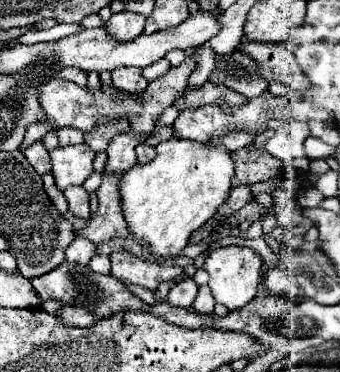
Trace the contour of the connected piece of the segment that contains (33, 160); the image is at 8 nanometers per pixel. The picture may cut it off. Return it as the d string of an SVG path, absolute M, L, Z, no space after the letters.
M35 141L35 143L33 143L31 147L27 147L23 153L25 153L27 161L35 167L37 173L45 175L45 173L51 171L51 159L49 159L49 153L47 153L47 149L45 149L45 145L43 145L41 141Z

